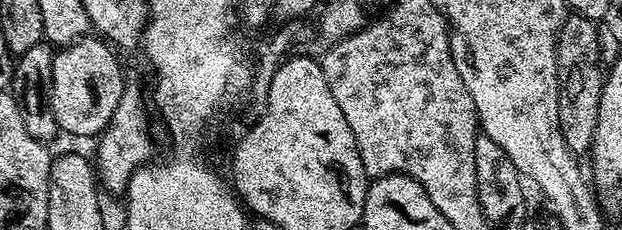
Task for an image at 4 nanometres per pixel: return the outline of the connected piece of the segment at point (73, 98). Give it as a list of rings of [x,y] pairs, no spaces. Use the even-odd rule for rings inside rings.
[[[86,36],[69,46],[62,46],[54,53],[51,68],[51,112],[55,112],[55,124],[62,135],[74,134],[77,138],[100,135],[107,128],[119,100],[123,96],[127,79],[121,75],[121,62],[116,58],[114,47],[97,36]]]

